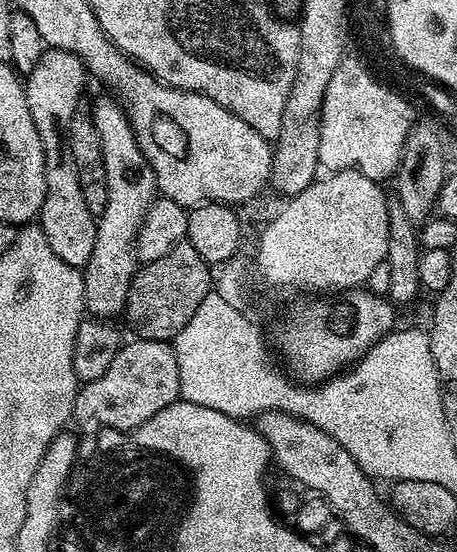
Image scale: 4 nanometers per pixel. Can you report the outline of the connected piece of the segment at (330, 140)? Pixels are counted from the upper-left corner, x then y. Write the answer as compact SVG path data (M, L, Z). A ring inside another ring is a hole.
M346 58L335 70L321 107L320 167L330 173L362 172L378 182L392 177L401 165L405 139L415 123L400 91L383 86L360 59Z

